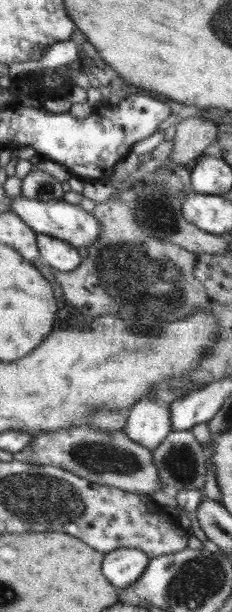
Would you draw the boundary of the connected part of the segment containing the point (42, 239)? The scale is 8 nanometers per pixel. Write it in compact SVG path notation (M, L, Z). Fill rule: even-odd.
M36 233L36 242L40 243L41 262L52 266L57 273L75 270L81 264L77 247L71 246L65 239Z

